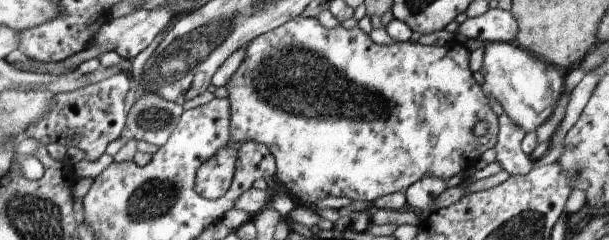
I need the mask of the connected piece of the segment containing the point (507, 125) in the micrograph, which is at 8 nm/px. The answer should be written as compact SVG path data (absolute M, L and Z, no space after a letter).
M506 113L499 117L500 134L495 148L496 158L500 158L502 168L510 175L526 175L532 169L532 158L521 149L522 139L527 133L518 126Z

